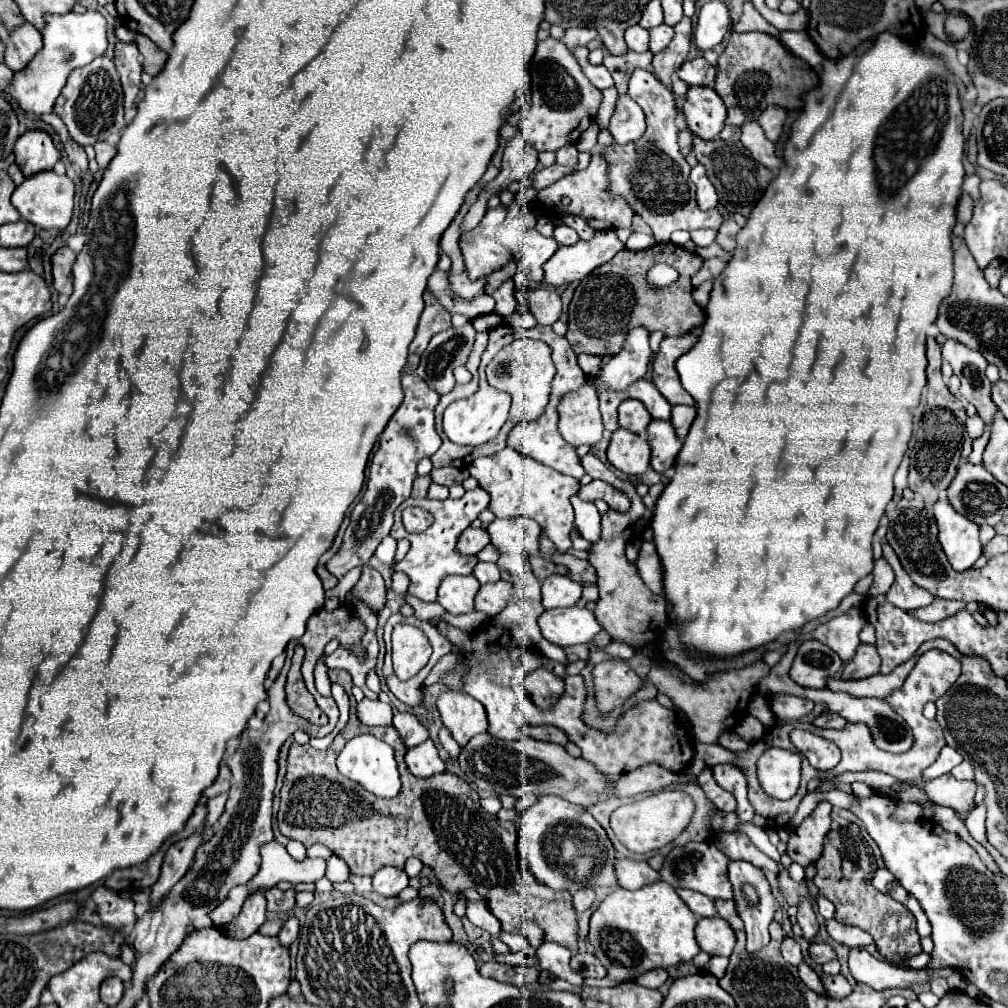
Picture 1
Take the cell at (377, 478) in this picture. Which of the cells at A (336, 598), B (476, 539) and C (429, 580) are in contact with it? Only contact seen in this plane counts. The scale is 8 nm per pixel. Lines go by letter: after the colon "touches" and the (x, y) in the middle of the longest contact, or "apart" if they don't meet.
A: touches (349, 570)
B: apart
C: touches (394, 513)

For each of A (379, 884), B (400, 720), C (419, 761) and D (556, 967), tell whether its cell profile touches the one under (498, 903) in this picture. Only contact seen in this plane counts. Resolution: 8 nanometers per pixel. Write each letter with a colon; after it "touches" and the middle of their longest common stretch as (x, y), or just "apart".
A: touches (386, 865)
B: touches (400, 737)
C: touches (413, 774)
D: touches (559, 945)

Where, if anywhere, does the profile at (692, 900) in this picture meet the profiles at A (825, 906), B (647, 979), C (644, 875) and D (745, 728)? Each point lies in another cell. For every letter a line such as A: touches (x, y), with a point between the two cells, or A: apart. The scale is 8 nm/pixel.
A: apart
B: apart
C: apart
D: apart

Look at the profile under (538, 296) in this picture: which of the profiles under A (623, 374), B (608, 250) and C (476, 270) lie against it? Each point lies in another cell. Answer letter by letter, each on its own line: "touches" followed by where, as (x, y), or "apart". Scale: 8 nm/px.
A: apart
B: touches (549, 286)
C: apart

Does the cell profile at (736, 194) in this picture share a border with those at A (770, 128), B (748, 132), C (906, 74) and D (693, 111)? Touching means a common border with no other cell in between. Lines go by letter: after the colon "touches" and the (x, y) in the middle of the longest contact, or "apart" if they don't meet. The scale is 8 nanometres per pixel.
A: apart
B: touches (755, 159)
C: touches (763, 194)
D: touches (704, 139)

